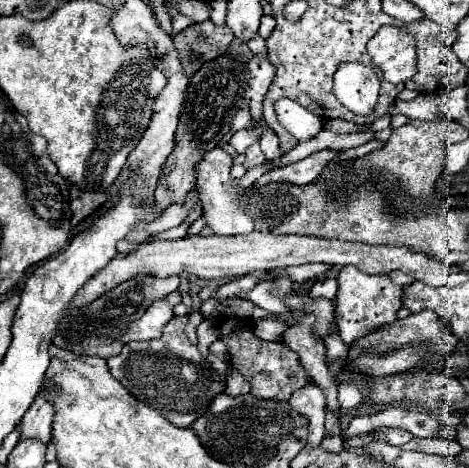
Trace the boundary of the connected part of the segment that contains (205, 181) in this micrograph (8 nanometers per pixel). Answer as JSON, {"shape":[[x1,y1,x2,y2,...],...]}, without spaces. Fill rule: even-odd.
{"shape":[[223,149,209,151,199,163,199,175,197,175,199,199,203,205,203,215,207,219,207,227,215,235,247,235,253,231,253,219,245,215,241,197,237,195,237,189,233,185,231,165,233,165,233,157]]}

